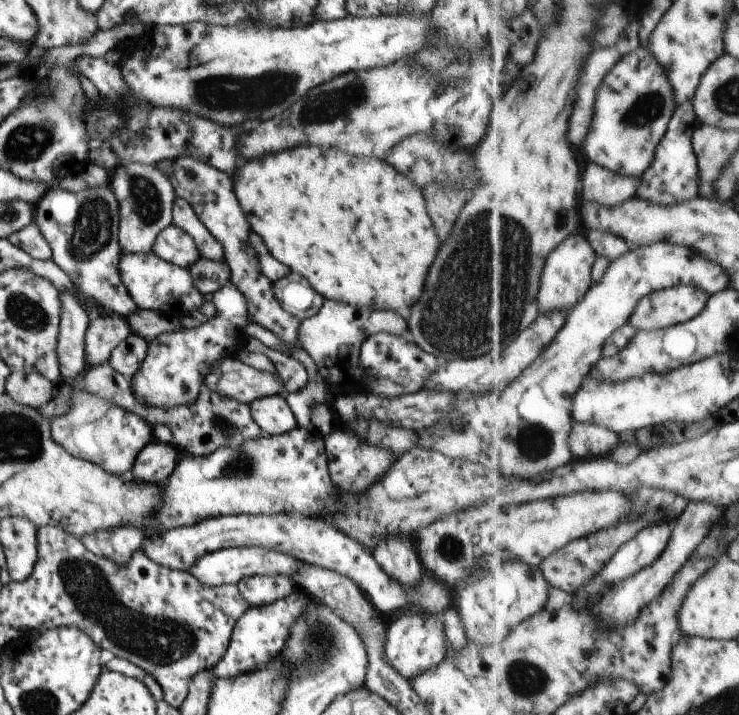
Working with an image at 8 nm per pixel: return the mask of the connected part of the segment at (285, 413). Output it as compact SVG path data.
M284 396L265 397L249 406L254 423L265 435L284 435L299 427Z

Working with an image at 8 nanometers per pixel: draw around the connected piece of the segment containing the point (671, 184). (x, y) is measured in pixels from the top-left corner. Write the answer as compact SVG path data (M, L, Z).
M693 100L679 106L667 137L659 147L655 165L642 177L643 182L637 197L656 205L672 207L701 196L701 169L694 143L695 133L700 125Z

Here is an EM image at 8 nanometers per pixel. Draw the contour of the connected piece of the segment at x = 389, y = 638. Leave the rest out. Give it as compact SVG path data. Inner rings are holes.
M416 611L414 614L400 616L392 626L387 626L384 655L388 665L391 665L400 677L412 681L449 658L450 650L446 641L440 615L426 615Z

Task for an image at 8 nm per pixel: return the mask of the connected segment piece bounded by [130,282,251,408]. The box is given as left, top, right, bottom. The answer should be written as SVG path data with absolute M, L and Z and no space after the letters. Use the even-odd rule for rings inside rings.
M231 282L212 296L216 314L198 328L183 328L157 335L147 344L148 355L138 373L132 378L131 388L135 398L145 405L173 408L194 403L205 388L205 373L223 359L244 352L248 337L243 328L251 321L248 302L244 294Z

